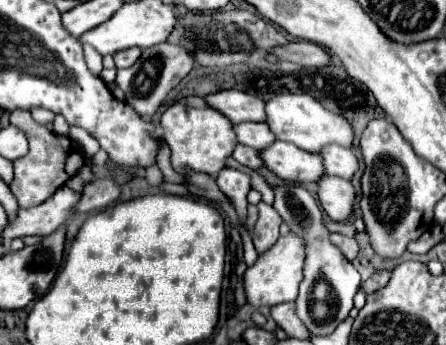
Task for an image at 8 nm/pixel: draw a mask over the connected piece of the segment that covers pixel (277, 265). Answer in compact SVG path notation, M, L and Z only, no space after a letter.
M292 232L288 236L280 236L280 240L268 252L260 254L256 264L252 268L248 268L244 274L244 288L246 288L248 302L254 306L276 306L276 304L284 302L278 298L292 298L292 302L294 302L298 296L300 280L304 278L304 274L302 274L304 260L306 260L304 240L300 240L300 236L296 236Z

